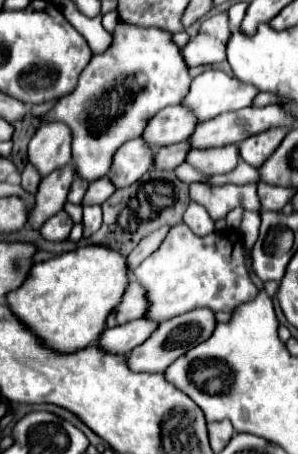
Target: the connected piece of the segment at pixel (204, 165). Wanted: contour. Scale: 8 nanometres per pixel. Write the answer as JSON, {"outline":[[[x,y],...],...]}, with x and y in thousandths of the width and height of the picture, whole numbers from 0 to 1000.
{"outline":[[[799,319],[765,324],[711,324],[711,328],[644,328],[631,341],[631,359],[664,368],[664,377],[691,377],[691,385],[772,381],[792,372],[805,350]]]}

